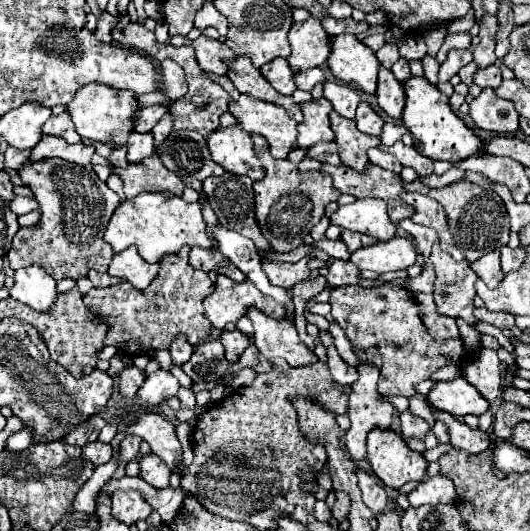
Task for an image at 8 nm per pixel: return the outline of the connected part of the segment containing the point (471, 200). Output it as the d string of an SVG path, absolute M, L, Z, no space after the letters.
M412 181L412 183L406 183L404 189L424 193L424 195L436 199L444 207L448 225L452 229L452 237L458 243L458 249L464 251L464 255L470 263L478 261L484 253L490 253L492 249L500 249L502 245L508 243L508 233L510 233L508 213L506 213L502 199L492 189L484 189L470 181L458 181L452 185L440 187L440 189L430 189L422 181Z

